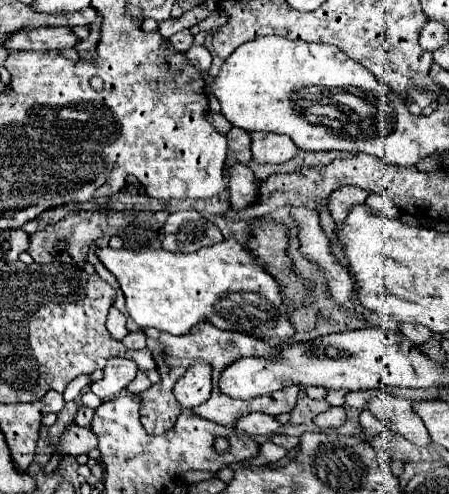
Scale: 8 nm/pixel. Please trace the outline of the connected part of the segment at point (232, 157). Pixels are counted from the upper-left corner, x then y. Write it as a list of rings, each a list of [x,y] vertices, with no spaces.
[[[231,127],[231,131],[227,133],[227,141],[229,141],[229,151],[227,151],[227,163],[249,163],[251,161],[251,141],[249,141],[249,133],[237,127]]]

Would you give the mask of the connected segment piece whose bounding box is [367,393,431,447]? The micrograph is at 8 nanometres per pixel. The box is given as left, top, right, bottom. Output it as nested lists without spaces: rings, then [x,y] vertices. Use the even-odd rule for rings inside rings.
[[[381,393],[379,397],[373,397],[367,401],[367,409],[391,431],[403,435],[405,439],[409,439],[411,443],[425,447],[429,445],[429,433],[421,421],[421,417],[417,417],[415,409],[413,409],[413,401],[405,399],[405,397],[397,397],[391,393]]]

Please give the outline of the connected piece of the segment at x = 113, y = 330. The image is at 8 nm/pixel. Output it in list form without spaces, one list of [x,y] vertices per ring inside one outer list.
[[[111,307],[109,309],[109,317],[107,317],[107,331],[115,337],[115,339],[123,339],[127,335],[127,329],[125,329],[125,317],[119,309]]]

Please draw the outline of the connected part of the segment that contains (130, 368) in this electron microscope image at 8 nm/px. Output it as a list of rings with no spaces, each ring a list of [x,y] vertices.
[[[113,357],[105,367],[105,377],[101,381],[91,383],[91,391],[101,399],[113,399],[119,391],[123,391],[137,375],[139,367],[133,359]]]

